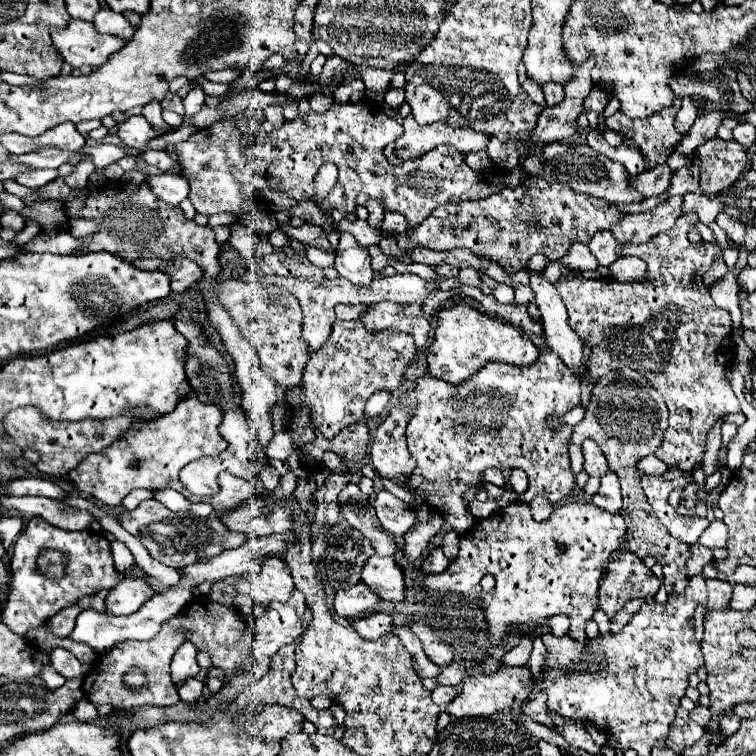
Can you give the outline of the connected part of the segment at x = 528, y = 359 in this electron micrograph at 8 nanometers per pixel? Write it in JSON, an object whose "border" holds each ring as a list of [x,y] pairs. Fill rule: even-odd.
{"border":[[[453,305],[449,309],[441,309],[437,319],[439,323],[435,329],[435,341],[427,347],[427,365],[433,377],[443,379],[451,385],[459,385],[491,361],[525,367],[533,365],[537,359],[539,351],[525,333],[517,331],[507,321],[479,313],[471,305]]]}

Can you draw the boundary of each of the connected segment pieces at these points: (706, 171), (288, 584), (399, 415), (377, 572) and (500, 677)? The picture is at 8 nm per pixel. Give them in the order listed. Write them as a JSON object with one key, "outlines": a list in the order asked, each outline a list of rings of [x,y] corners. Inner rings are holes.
{"outlines":[[[[713,137],[701,147],[697,147],[697,153],[701,155],[701,189],[703,193],[709,193],[709,195],[717,195],[727,187],[731,187],[739,179],[743,167],[747,165],[747,151],[735,139],[725,141],[725,139]]],[[[277,555],[265,557],[259,575],[243,575],[237,581],[237,591],[263,607],[271,601],[289,601],[293,589],[291,573],[285,561]]],[[[395,407],[389,417],[379,425],[371,443],[371,463],[375,471],[385,479],[409,477],[415,469],[415,461],[407,449],[405,427],[409,423],[411,409]]],[[[369,557],[361,571],[361,581],[365,581],[381,599],[405,601],[403,567],[395,563],[393,557]]],[[[507,667],[507,669],[499,669],[495,673],[479,673],[479,675],[471,675],[463,681],[461,693],[453,699],[453,703],[449,703],[445,707],[445,711],[451,717],[471,717],[471,715],[491,715],[491,713],[505,713],[511,711],[513,705],[521,705],[525,701],[525,697],[529,695],[529,677],[531,671],[529,667]]]]}

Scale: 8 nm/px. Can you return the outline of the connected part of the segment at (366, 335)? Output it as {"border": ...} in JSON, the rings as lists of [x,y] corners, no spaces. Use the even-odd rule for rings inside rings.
{"border":[[[359,319],[335,321],[327,343],[307,361],[301,383],[317,429],[331,439],[349,425],[361,421],[367,399],[383,389],[395,391],[415,353],[417,347],[413,345],[413,337],[397,329],[369,333]]]}

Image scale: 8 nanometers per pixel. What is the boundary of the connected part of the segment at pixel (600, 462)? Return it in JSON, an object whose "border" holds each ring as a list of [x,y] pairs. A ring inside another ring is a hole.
{"border":[[[587,439],[583,443],[583,455],[585,455],[585,471],[591,477],[603,477],[609,471],[607,459],[605,459],[605,455],[601,453],[601,449],[599,449],[599,445],[595,441]]]}

